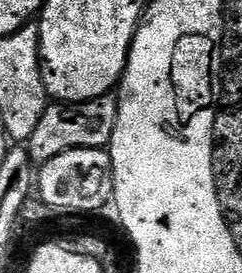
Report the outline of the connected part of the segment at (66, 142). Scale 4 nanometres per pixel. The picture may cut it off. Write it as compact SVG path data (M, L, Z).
M111 94L105 95L99 100L86 100L76 104L48 103L45 114L41 114L41 122L37 122L37 130L33 130L30 140L26 141L25 148L31 151L32 158L39 166L57 158L57 154L65 154L69 150L106 149L113 138L118 113L116 97Z

